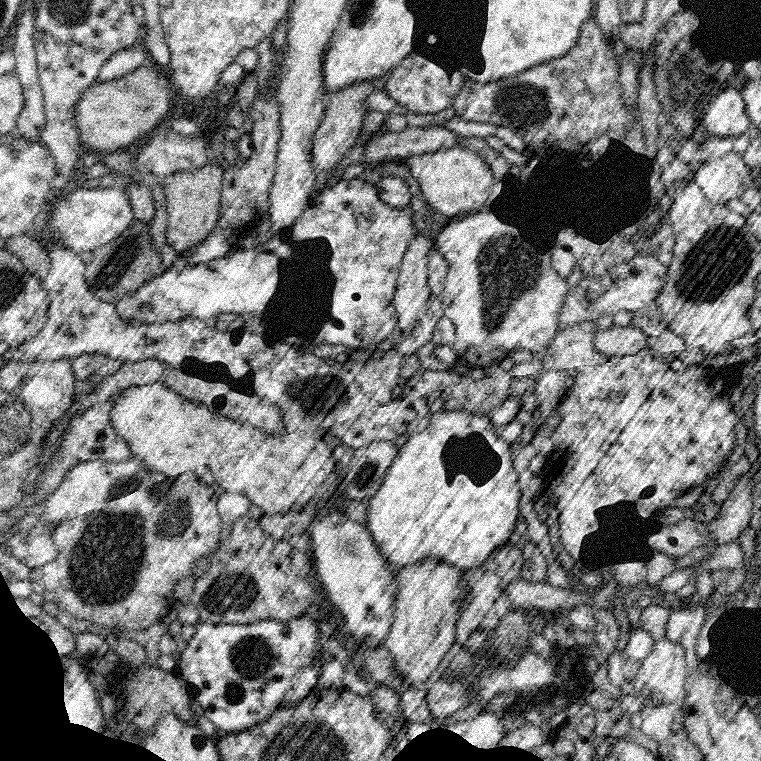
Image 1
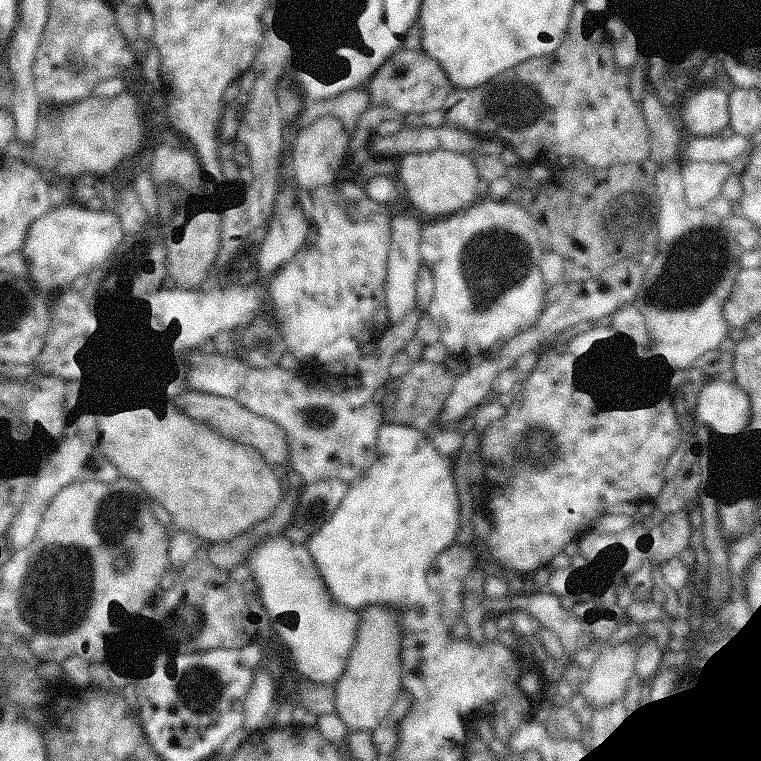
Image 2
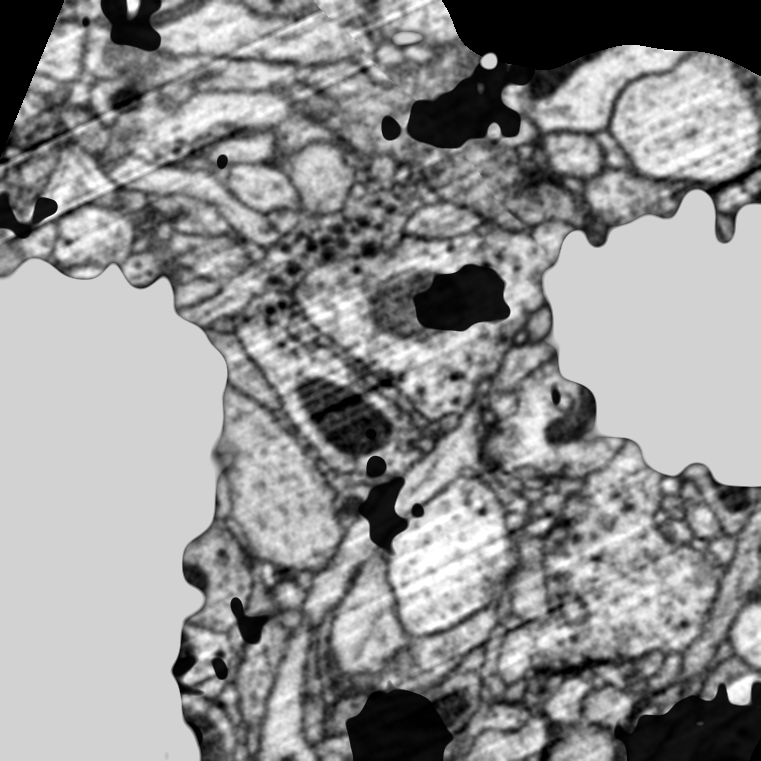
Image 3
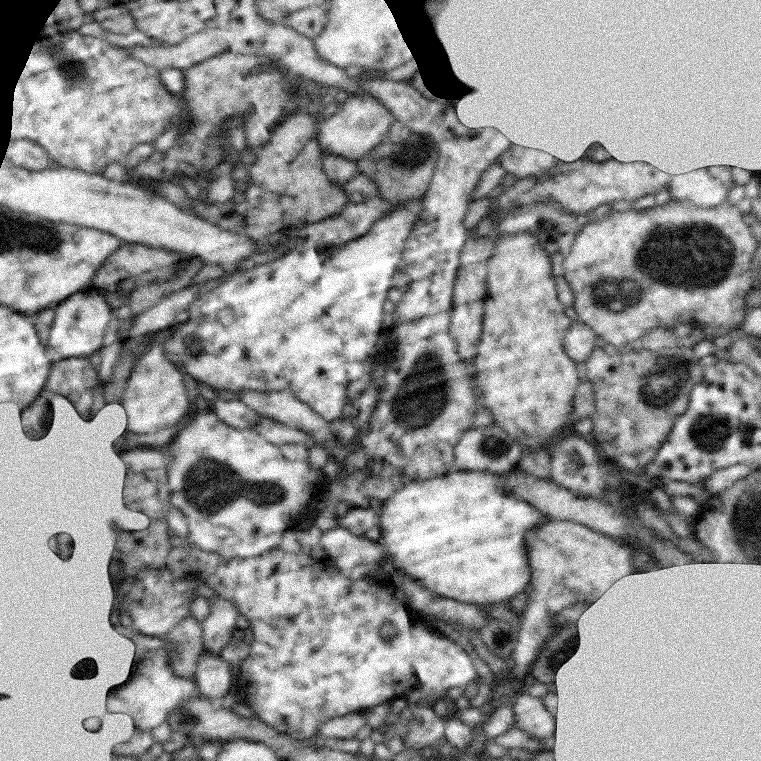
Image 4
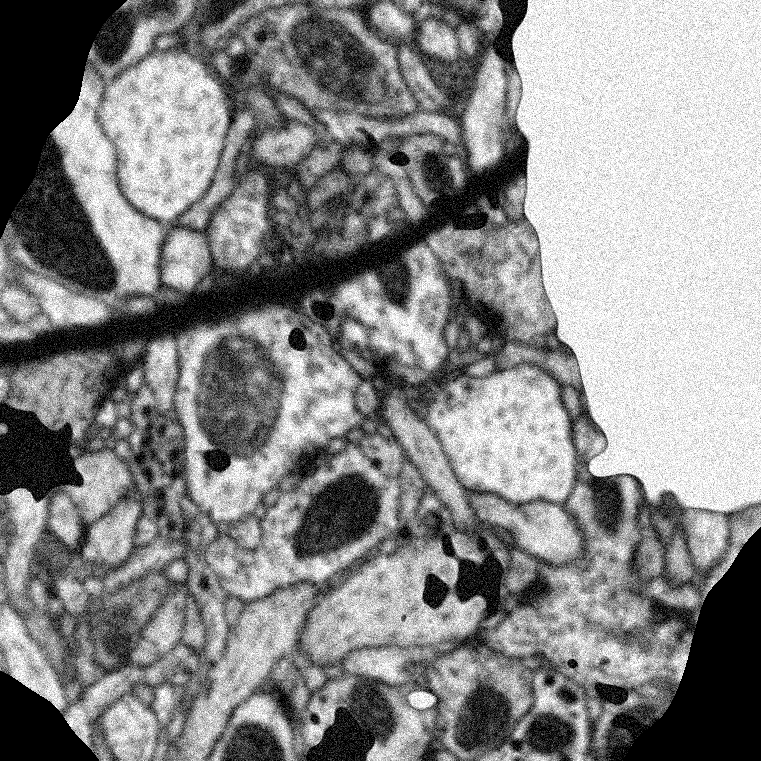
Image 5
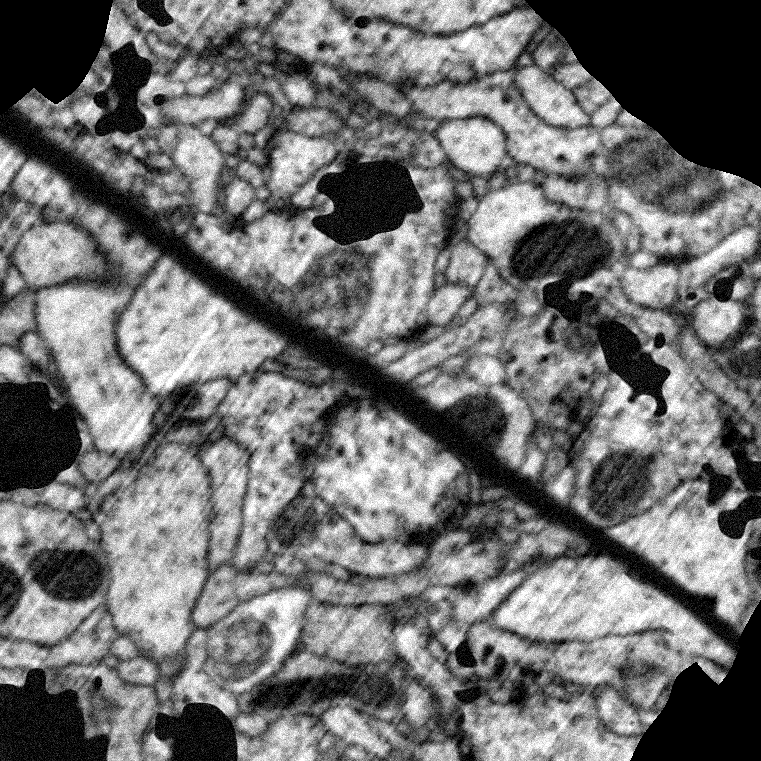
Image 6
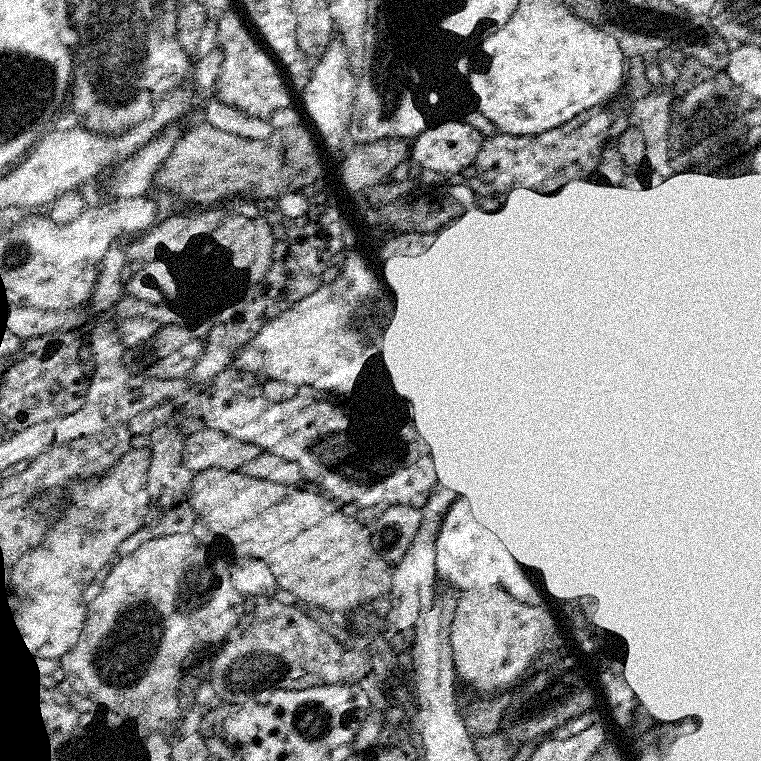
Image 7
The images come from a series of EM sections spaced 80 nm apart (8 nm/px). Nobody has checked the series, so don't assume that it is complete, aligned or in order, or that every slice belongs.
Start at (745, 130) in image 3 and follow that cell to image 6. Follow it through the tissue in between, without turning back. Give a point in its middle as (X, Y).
(680, 562)

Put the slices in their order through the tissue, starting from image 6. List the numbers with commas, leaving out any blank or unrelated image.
6, 2, 1, 4, 7, 3, 5

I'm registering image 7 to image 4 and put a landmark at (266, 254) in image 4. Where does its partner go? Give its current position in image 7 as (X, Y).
(338, 269)

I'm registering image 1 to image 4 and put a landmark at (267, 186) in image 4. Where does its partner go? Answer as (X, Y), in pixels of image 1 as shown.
(220, 184)

